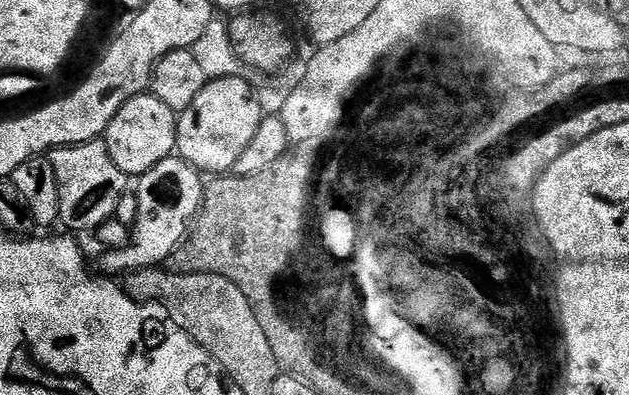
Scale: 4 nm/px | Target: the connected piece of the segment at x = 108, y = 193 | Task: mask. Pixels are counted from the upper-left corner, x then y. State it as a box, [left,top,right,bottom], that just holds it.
[49,139,129,234]

